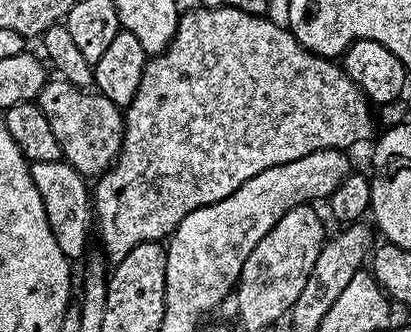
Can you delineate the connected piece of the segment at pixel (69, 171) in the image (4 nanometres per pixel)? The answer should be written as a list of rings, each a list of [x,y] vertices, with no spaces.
[[[61,159],[50,163],[31,162],[34,187],[38,187],[38,195],[42,195],[42,207],[46,207],[46,219],[50,223],[50,231],[54,231],[54,239],[58,239],[58,247],[62,247],[62,255],[69,259],[85,256],[84,248],[88,245],[88,229],[94,225],[94,206],[90,198],[89,182],[73,165]]]

